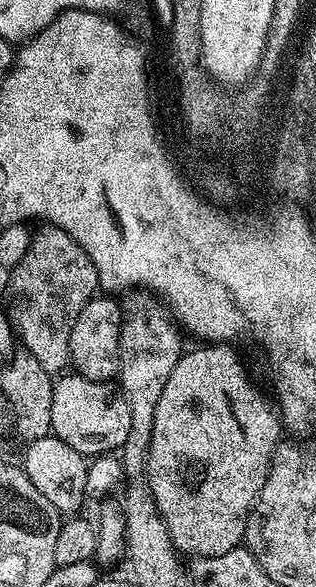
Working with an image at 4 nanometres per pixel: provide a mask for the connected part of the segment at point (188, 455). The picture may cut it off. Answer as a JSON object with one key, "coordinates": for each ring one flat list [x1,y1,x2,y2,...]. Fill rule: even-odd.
{"coordinates":[[201,345,182,353,171,376,167,376,167,384,163,384,163,396,159,396,159,404,155,404,155,422,151,428,149,449,145,451,145,479,149,481,149,491,161,514,163,524,167,524,167,532,171,536,175,551,182,555,189,554,188,556,193,558,214,558,223,556,223,552,236,550,244,543,249,514,253,510,253,505,257,503,259,492,269,475,273,454,283,438,281,426,283,418,274,417,270,406,266,405,264,399,254,393,252,386,249,385,246,379,246,363,241,356,234,357,226,349,205,350]]}

